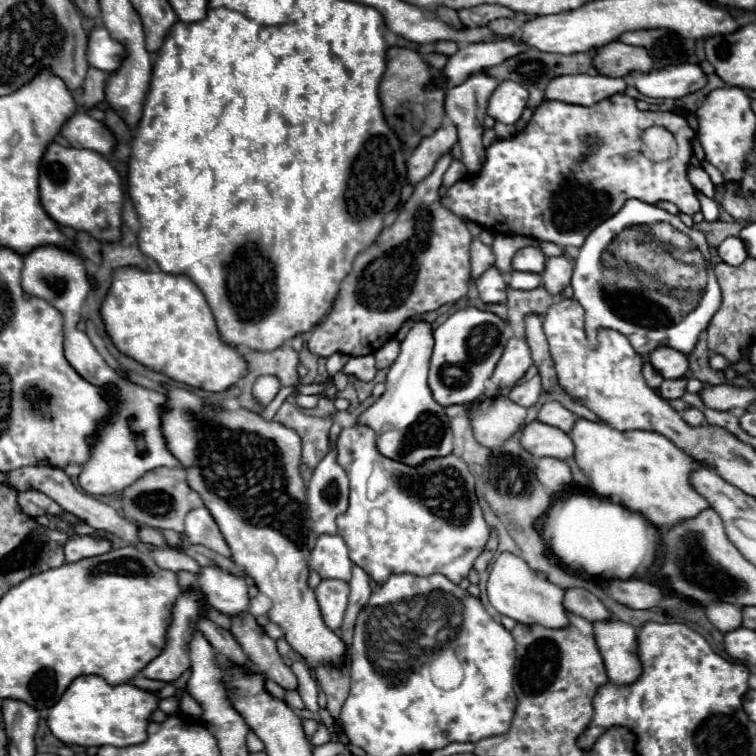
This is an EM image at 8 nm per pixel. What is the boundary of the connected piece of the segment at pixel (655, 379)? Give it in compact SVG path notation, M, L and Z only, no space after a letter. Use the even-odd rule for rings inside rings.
M644 362L644 366L642 366L642 376L644 376L644 380L646 380L646 384L650 386L650 388L658 388L660 386L660 382L664 380L654 368L652 368L652 364L650 362Z

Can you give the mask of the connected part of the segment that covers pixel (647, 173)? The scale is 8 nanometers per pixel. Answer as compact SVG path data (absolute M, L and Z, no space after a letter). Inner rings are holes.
M614 94L592 106L576 106L564 102L544 102L530 118L530 130L520 132L508 140L494 140L486 148L486 162L476 176L468 176L452 184L440 202L456 216L476 222L478 226L498 234L520 234L540 242L554 242L558 246L582 246L586 236L604 220L614 216L626 200L636 198L648 204L668 200L680 208L680 212L696 214L700 202L694 186L686 178L690 162L690 138L696 132L688 126L683 114L674 111L642 111L636 108L634 98ZM650 126L664 126L674 134L678 152L664 160L652 162L642 152L642 132Z

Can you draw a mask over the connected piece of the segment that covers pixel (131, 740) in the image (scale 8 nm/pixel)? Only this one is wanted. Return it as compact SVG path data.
M78 676L64 696L48 708L50 732L68 746L132 746L146 740L146 724L156 710L158 698L130 684L110 686L100 676Z

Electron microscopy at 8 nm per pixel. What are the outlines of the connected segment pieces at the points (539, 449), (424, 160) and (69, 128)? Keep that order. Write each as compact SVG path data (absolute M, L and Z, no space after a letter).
M538 420L522 428L522 446L538 458L552 456L566 460L574 456L574 444L570 434Z
M452 124L442 126L432 136L424 138L412 150L412 154L406 160L406 164L408 164L408 184L418 184L420 180L424 180L434 170L436 160L444 152L448 152L456 140L458 140L458 136L456 136L456 128Z
M76 110L64 122L60 134L74 148L88 148L88 150L96 150L100 154L108 154L114 148L114 136L110 134L110 130L102 122L90 118L82 110Z

